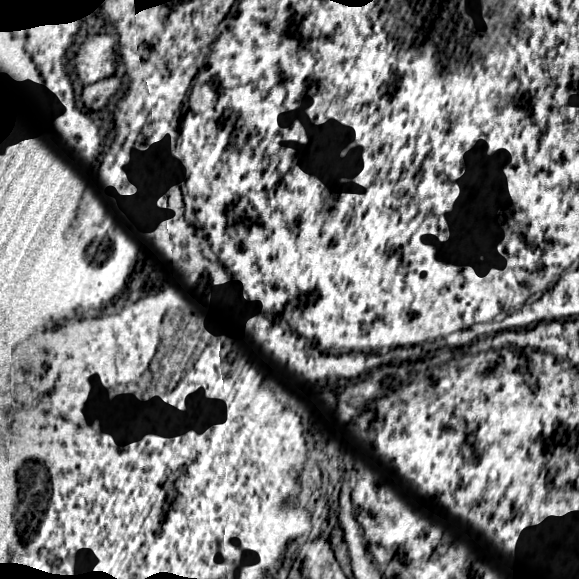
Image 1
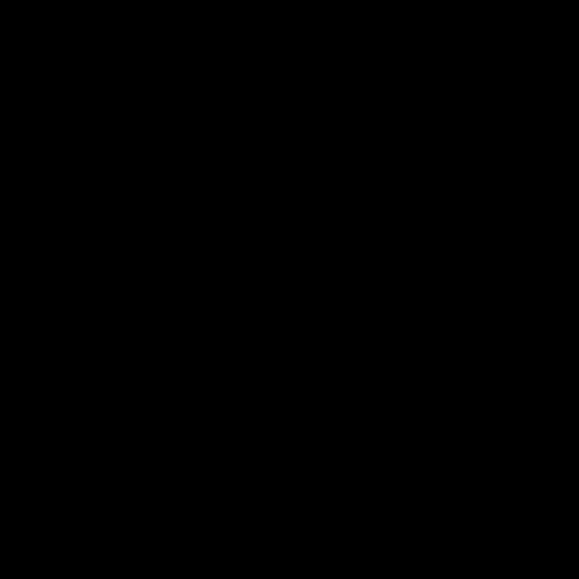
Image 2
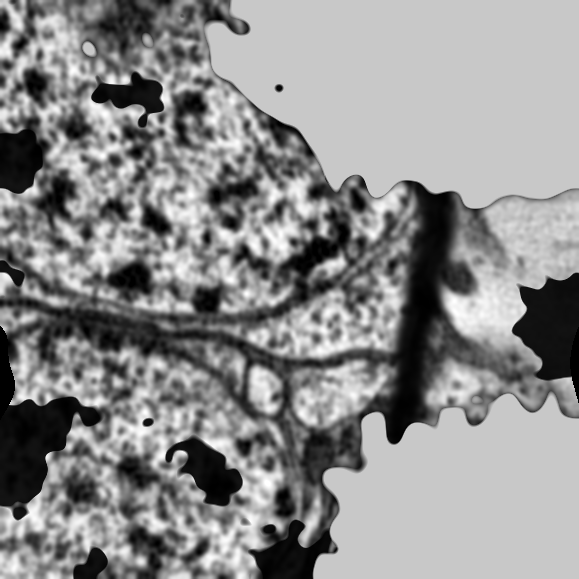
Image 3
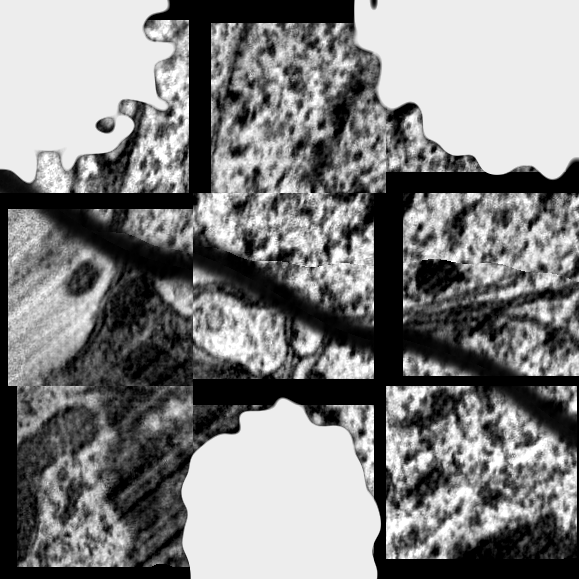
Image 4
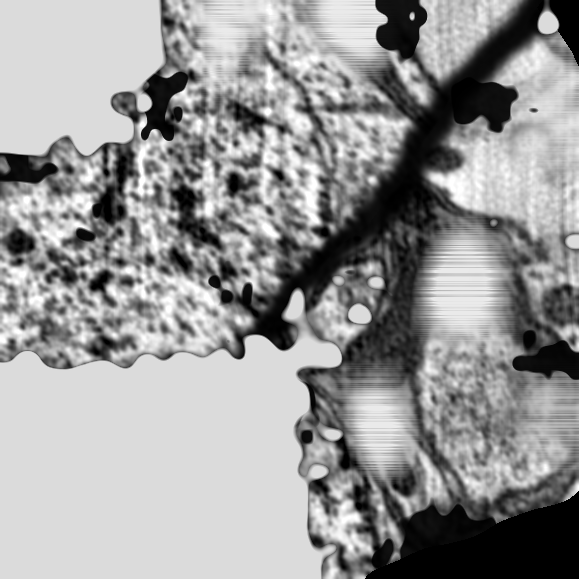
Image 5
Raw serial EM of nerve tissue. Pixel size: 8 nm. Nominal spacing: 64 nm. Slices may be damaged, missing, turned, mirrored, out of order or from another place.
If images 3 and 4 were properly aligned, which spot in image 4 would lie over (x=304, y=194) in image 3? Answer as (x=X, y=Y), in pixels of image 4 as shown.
(x=290, y=202)

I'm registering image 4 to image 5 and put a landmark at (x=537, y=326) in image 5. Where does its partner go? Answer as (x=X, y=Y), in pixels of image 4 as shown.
(x=94, y=437)

